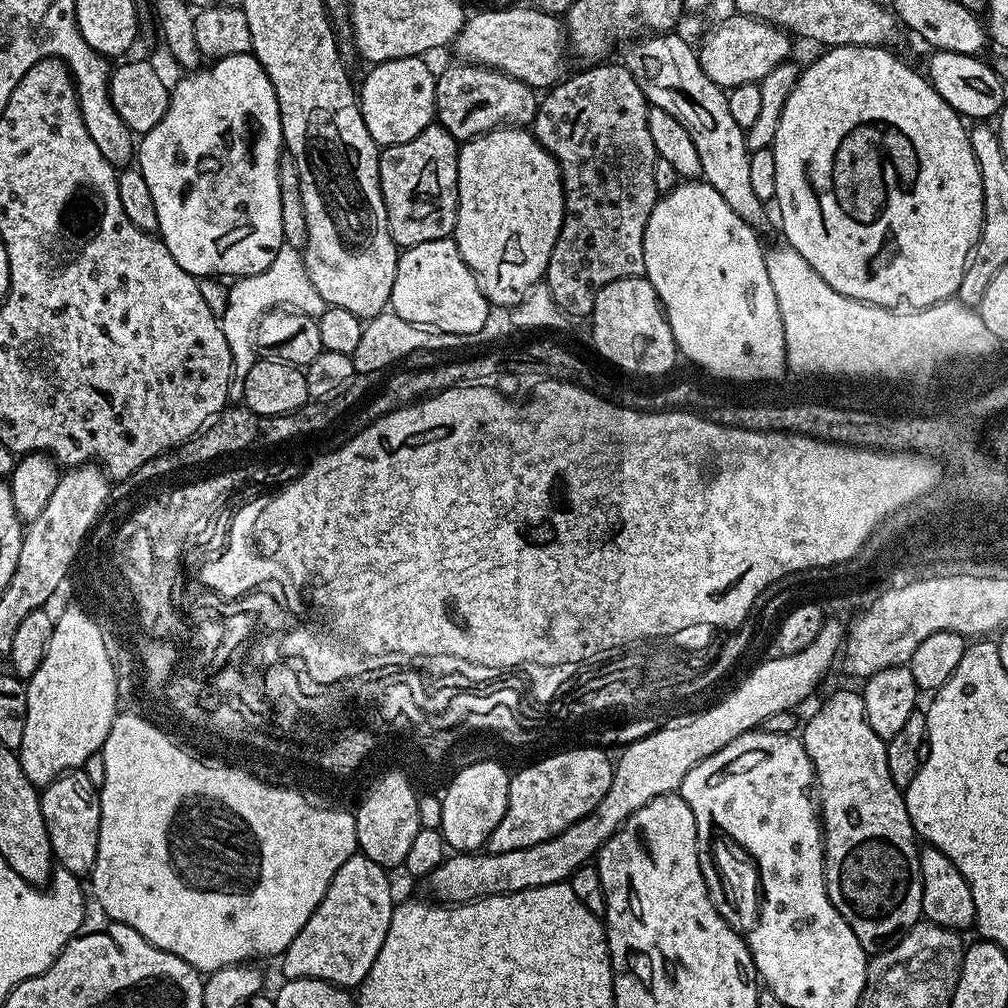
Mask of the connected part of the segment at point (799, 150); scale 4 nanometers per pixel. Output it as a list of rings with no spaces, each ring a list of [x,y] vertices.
[[[838,46],[837,48],[828,48],[808,69],[801,71],[796,77],[796,85],[794,90],[790,90],[790,96],[786,98],[786,106],[782,106],[782,116],[778,118],[778,134],[774,134],[774,142],[772,143],[772,153],[774,154],[774,167],[778,186],[776,187],[775,207],[780,207],[780,224],[784,227],[784,236],[787,247],[792,248],[798,254],[802,254],[802,258],[806,258],[806,262],[810,262],[810,266],[814,266],[814,270],[822,277],[828,285],[834,290],[838,290],[838,294],[846,294],[855,300],[865,300],[868,304],[876,304],[880,308],[899,309],[901,306],[907,306],[909,309],[929,308],[931,304],[937,304],[943,300],[951,300],[956,295],[958,286],[962,282],[962,274],[968,265],[968,256],[972,253],[974,242],[978,242],[978,234],[982,230],[982,178],[978,174],[978,162],[974,158],[974,150],[970,150],[970,142],[968,141],[968,128],[961,115],[955,112],[942,97],[935,91],[932,85],[923,75],[920,76],[908,64],[903,64],[894,53],[888,52],[887,47],[881,46],[871,48],[870,46]]]

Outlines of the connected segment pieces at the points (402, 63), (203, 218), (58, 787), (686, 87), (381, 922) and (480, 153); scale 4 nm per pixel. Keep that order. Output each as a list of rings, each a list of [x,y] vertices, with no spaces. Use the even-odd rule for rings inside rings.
[[[418,56],[394,58],[390,62],[371,65],[367,70],[368,77],[364,85],[358,88],[360,113],[366,122],[366,130],[370,130],[370,138],[374,138],[377,146],[410,142],[410,138],[418,138],[428,124],[433,123],[436,115],[436,77],[435,71],[428,69],[427,59]]]
[[[249,53],[234,54],[230,57],[213,59],[211,63],[199,70],[189,71],[181,75],[182,78],[171,89],[169,109],[165,116],[153,129],[141,135],[138,140],[138,167],[146,178],[146,186],[150,186],[150,194],[154,194],[154,207],[158,209],[158,233],[174,262],[182,266],[190,275],[197,278],[239,278],[241,276],[253,276],[270,262],[274,262],[274,254],[284,245],[282,234],[282,198],[278,194],[278,166],[280,156],[285,152],[284,135],[282,134],[282,122],[278,110],[278,98],[274,94],[274,86],[266,74],[266,70],[259,64],[255,56]]]
[[[82,770],[65,772],[57,780],[53,780],[40,792],[40,805],[46,822],[46,830],[50,834],[50,846],[57,865],[60,864],[69,876],[87,877],[98,858],[98,838],[100,837],[100,794],[97,785],[90,782],[88,775]]]
[[[649,34],[629,43],[628,53],[622,57],[622,63],[631,70],[632,77],[638,82],[651,107],[666,110],[666,114],[674,114],[674,118],[678,118],[678,122],[682,122],[682,126],[690,130],[690,139],[694,141],[694,146],[698,149],[698,158],[702,161],[700,174],[703,183],[718,190],[718,194],[722,194],[726,206],[730,206],[734,214],[738,214],[750,225],[759,225],[760,215],[763,214],[766,204],[758,198],[758,194],[754,194],[750,183],[750,149],[745,129],[740,128],[730,114],[727,91],[710,82],[710,78],[706,78],[697,49],[693,45],[691,48],[682,37],[676,35]]]
[[[363,854],[351,856],[349,860],[342,862],[322,902],[318,902],[306,926],[302,926],[294,942],[290,942],[290,946],[282,953],[279,963],[281,962],[280,968],[284,971],[284,980],[328,980],[341,986],[363,985],[364,979],[370,974],[370,966],[374,966],[374,958],[378,958],[378,950],[382,950],[382,942],[386,942],[394,911],[392,884],[384,880],[384,876],[386,870],[383,866]]]
[[[501,126],[493,128],[491,132],[484,132],[480,136],[475,136],[472,140],[463,141],[458,148],[458,202],[456,203],[456,231],[454,239],[466,266],[476,275],[477,282],[480,283],[481,290],[484,291],[485,298],[489,305],[505,310],[511,310],[516,305],[521,304],[524,297],[537,287],[545,279],[550,254],[556,245],[558,234],[562,230],[564,221],[564,184],[560,181],[560,168],[556,160],[540,145],[535,135],[524,126]]]

